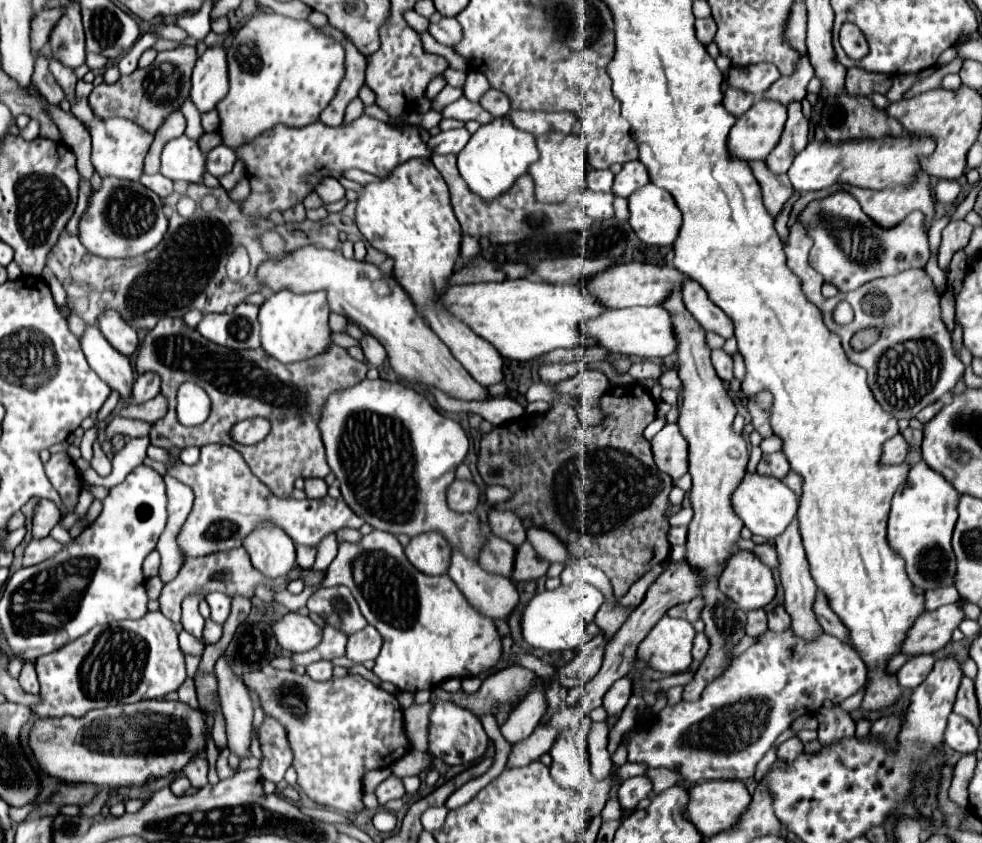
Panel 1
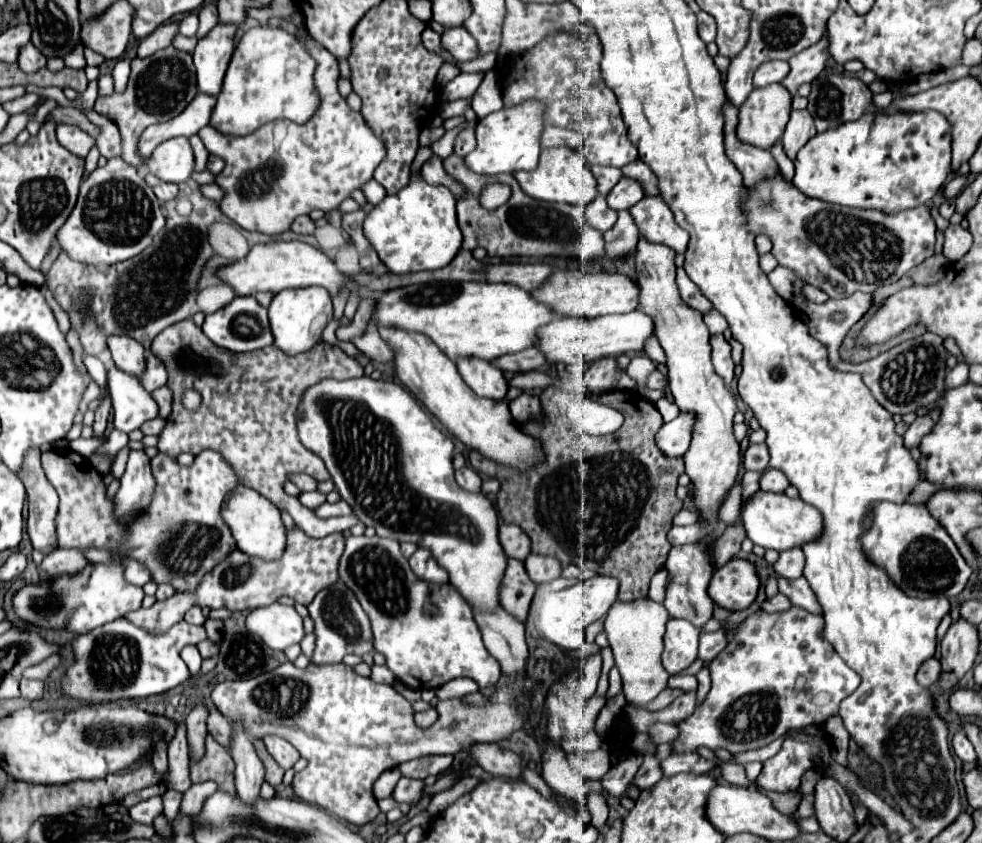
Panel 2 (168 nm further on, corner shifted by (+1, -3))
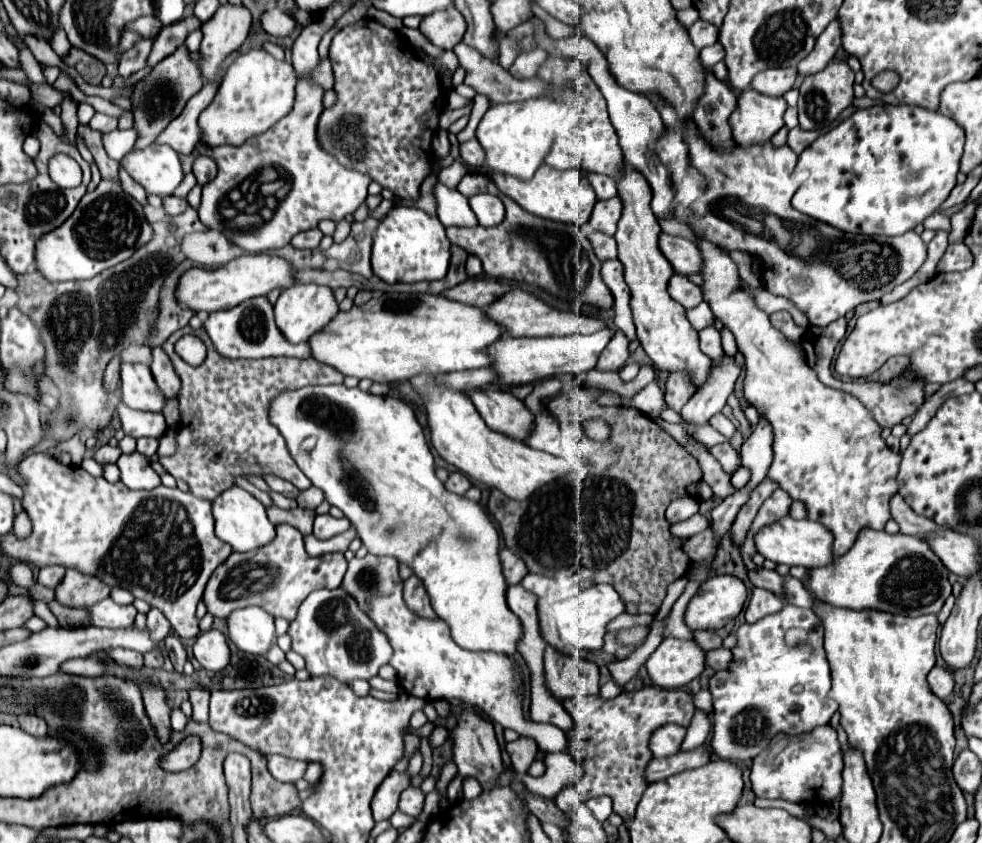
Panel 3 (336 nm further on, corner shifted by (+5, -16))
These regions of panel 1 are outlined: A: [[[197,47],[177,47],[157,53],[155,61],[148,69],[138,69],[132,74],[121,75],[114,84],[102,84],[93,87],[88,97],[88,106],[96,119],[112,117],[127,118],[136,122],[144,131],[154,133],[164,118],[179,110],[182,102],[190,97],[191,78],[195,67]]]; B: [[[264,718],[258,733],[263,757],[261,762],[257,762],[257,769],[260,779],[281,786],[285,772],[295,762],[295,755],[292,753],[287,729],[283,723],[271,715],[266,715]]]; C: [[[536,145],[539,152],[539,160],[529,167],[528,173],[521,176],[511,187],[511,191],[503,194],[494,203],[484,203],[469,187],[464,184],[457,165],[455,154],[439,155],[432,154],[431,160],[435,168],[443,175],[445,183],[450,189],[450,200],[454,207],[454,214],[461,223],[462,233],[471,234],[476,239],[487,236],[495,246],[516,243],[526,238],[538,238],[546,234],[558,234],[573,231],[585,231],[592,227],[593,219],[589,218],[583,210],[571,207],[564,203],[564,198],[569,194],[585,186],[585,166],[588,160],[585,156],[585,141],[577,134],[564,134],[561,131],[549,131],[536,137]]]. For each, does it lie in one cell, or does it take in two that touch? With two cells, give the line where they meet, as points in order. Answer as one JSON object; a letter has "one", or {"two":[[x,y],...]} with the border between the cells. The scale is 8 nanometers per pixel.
{"A":"one","B":"one","C":{"two":[[528,172],[534,183],[534,195],[539,200],[563,203]]}}

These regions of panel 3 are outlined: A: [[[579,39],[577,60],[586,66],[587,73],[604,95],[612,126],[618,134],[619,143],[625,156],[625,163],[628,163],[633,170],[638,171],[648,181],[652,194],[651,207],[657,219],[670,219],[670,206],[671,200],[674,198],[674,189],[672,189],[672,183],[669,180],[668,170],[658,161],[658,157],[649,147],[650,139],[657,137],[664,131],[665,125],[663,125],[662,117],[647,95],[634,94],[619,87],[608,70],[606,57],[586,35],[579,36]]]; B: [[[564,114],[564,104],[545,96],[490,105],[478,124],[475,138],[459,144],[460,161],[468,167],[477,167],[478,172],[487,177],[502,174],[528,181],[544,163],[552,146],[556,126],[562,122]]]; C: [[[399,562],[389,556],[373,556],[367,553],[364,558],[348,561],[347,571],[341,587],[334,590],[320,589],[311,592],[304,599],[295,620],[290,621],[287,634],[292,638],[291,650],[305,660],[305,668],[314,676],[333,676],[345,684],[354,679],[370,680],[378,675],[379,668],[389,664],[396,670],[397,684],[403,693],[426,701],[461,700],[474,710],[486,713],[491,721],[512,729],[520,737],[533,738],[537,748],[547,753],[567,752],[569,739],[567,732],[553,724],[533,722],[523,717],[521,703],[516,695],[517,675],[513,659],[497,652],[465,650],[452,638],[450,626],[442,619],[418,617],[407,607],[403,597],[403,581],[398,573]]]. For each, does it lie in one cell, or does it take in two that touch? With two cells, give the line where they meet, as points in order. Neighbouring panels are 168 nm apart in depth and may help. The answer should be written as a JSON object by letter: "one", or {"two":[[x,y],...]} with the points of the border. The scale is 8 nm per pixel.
{"A":"one","B":{"two":[[475,136],[484,153],[484,159],[478,168]]},"C":{"two":[[340,587],[353,598],[375,626],[387,637],[392,651],[387,661],[388,663]]}}

